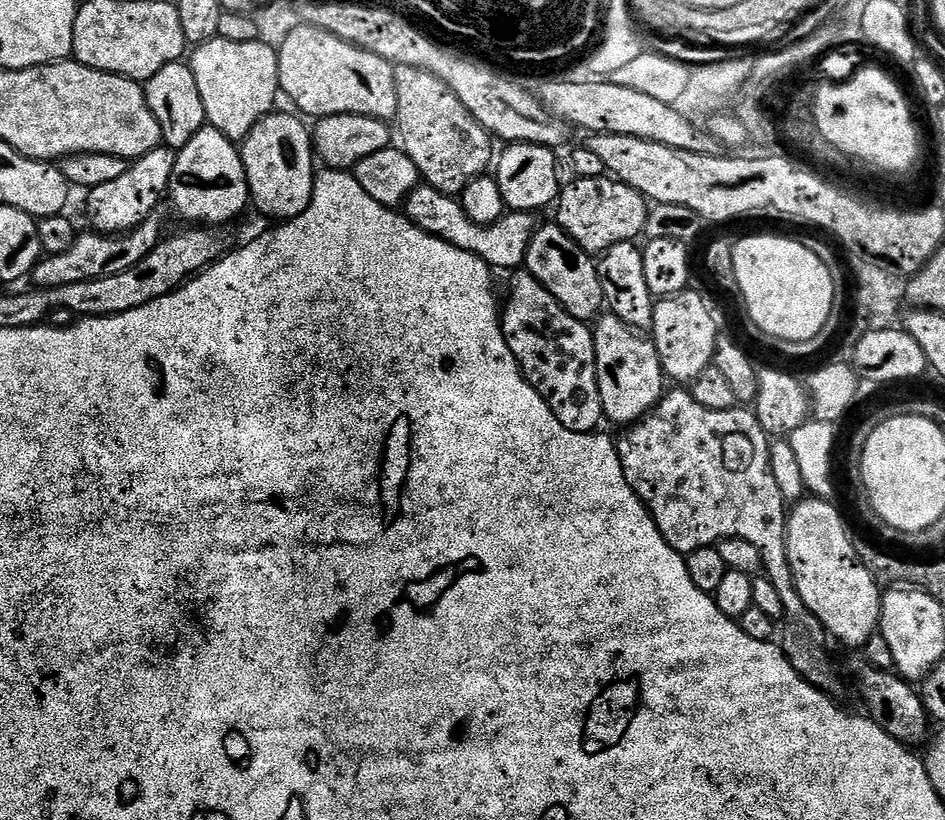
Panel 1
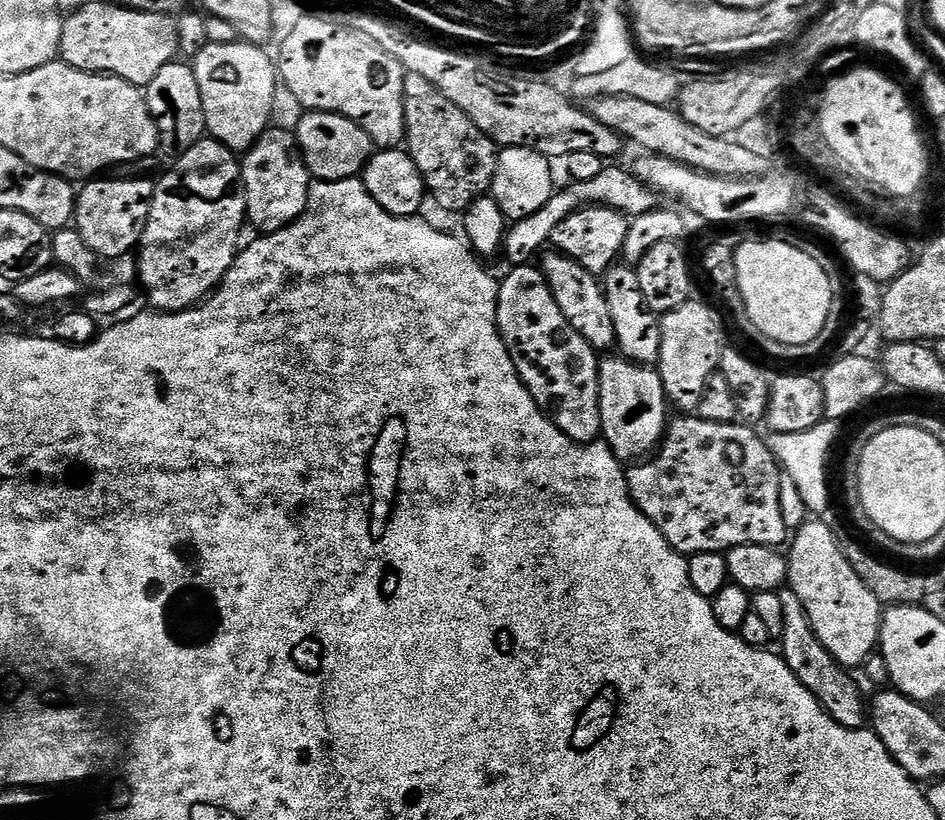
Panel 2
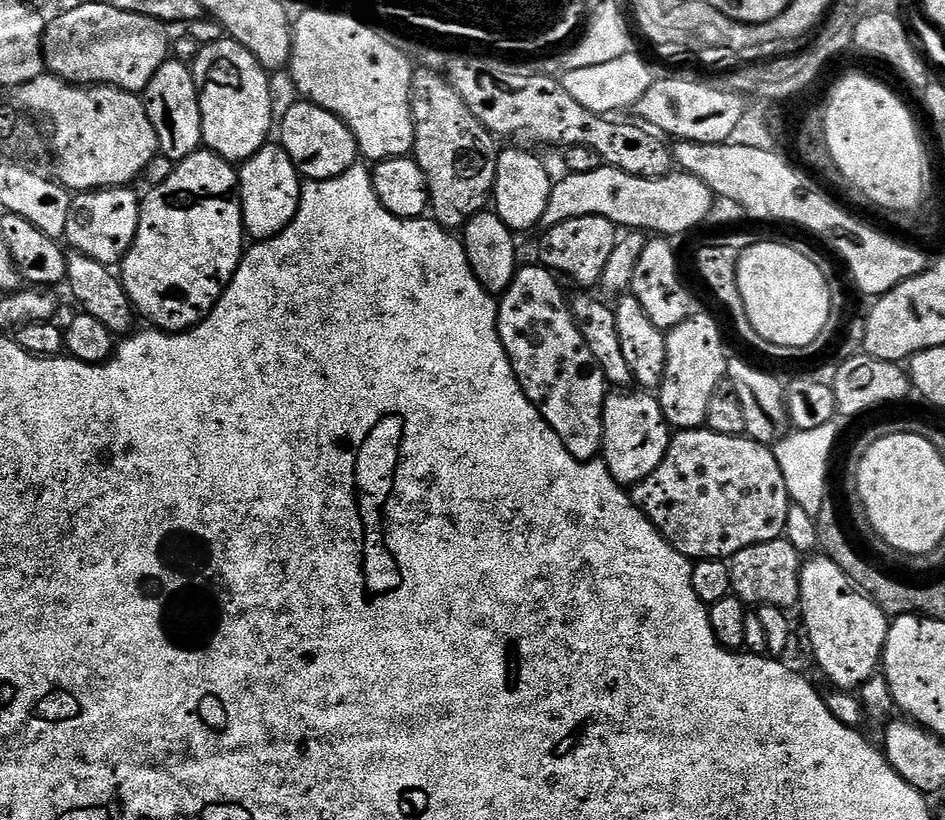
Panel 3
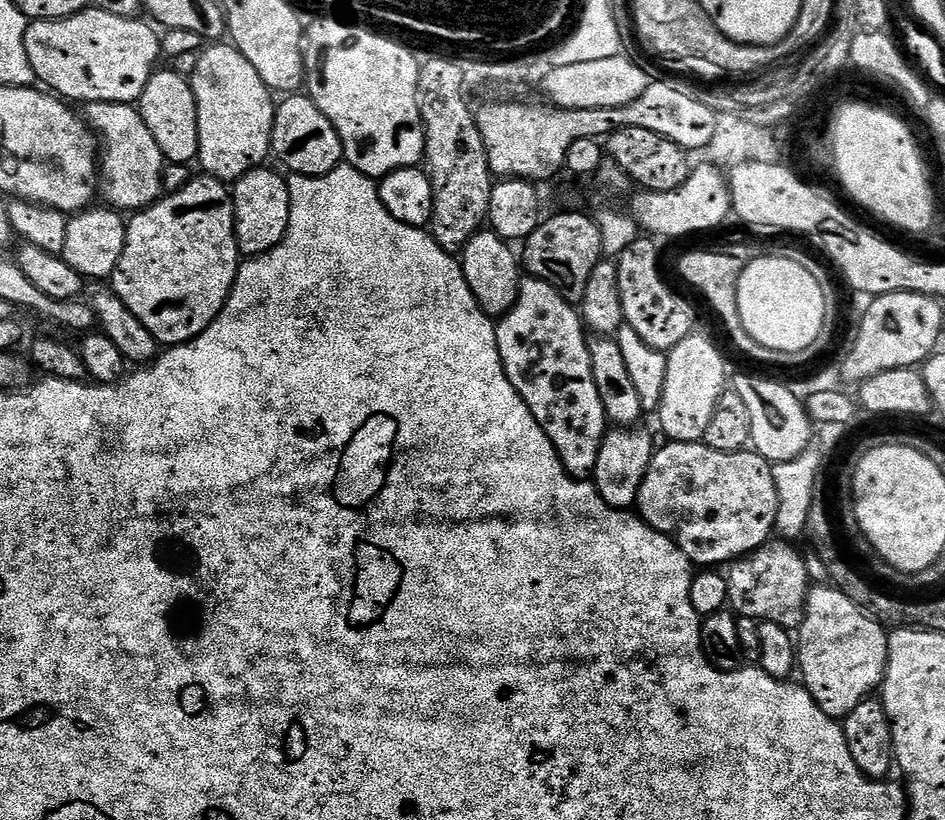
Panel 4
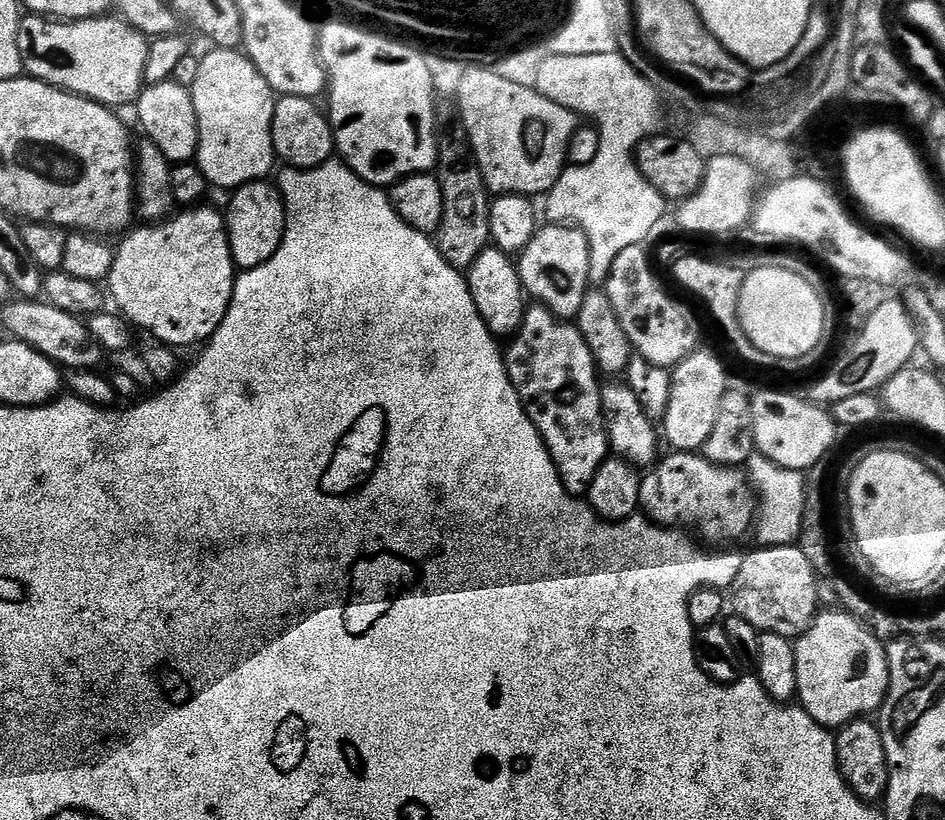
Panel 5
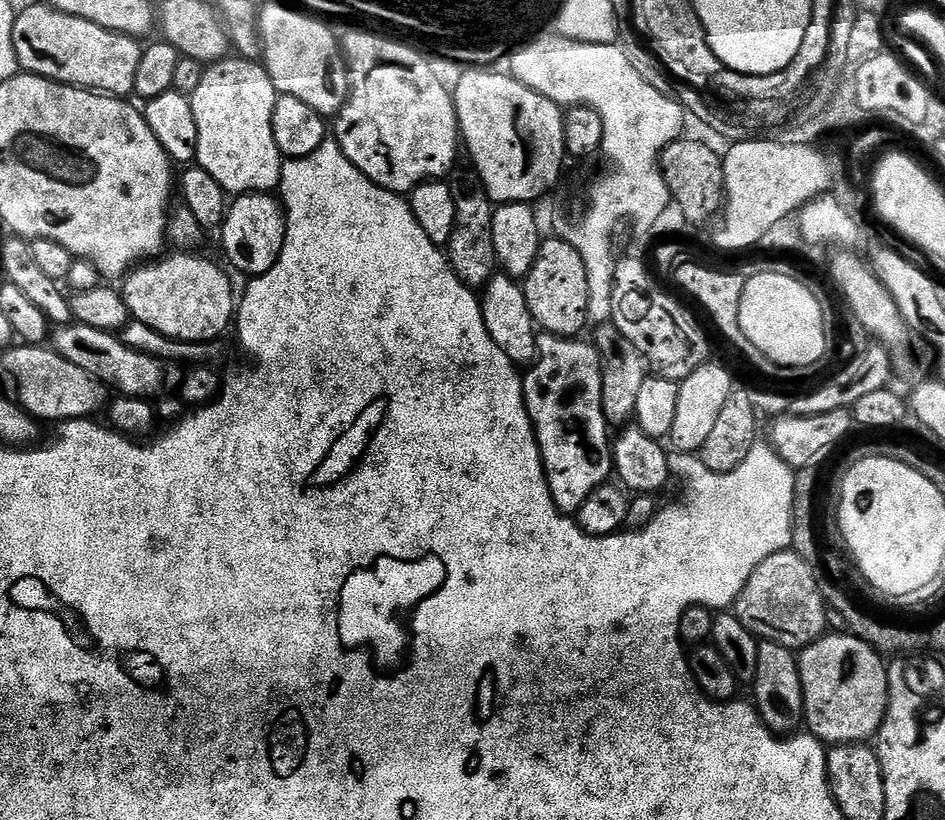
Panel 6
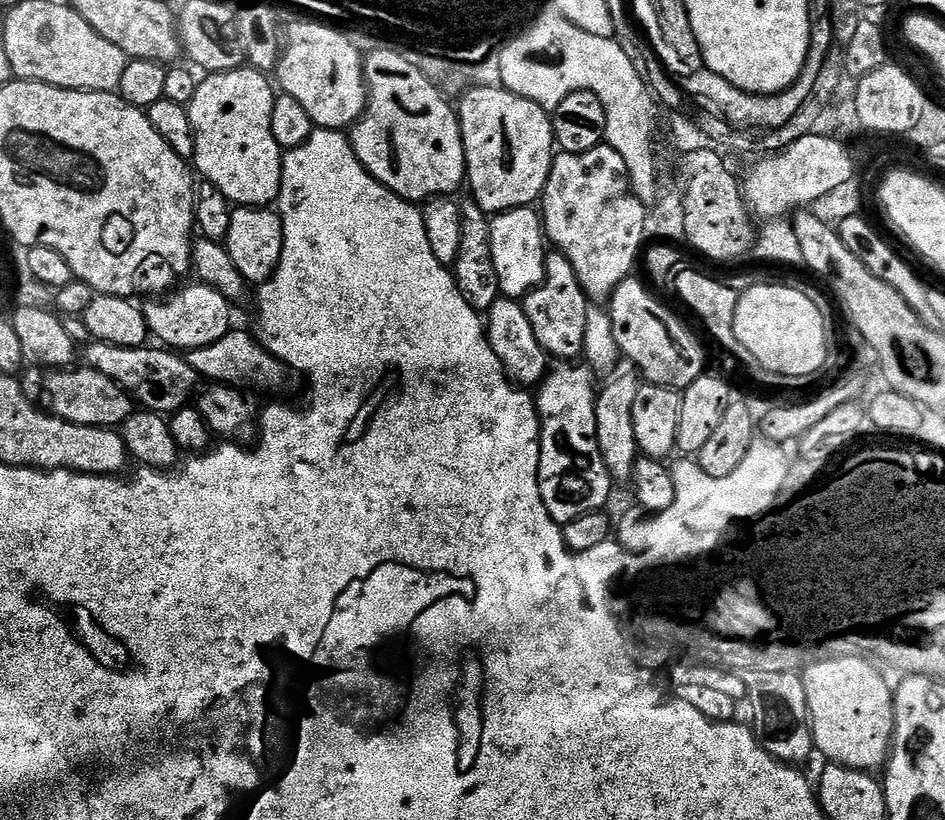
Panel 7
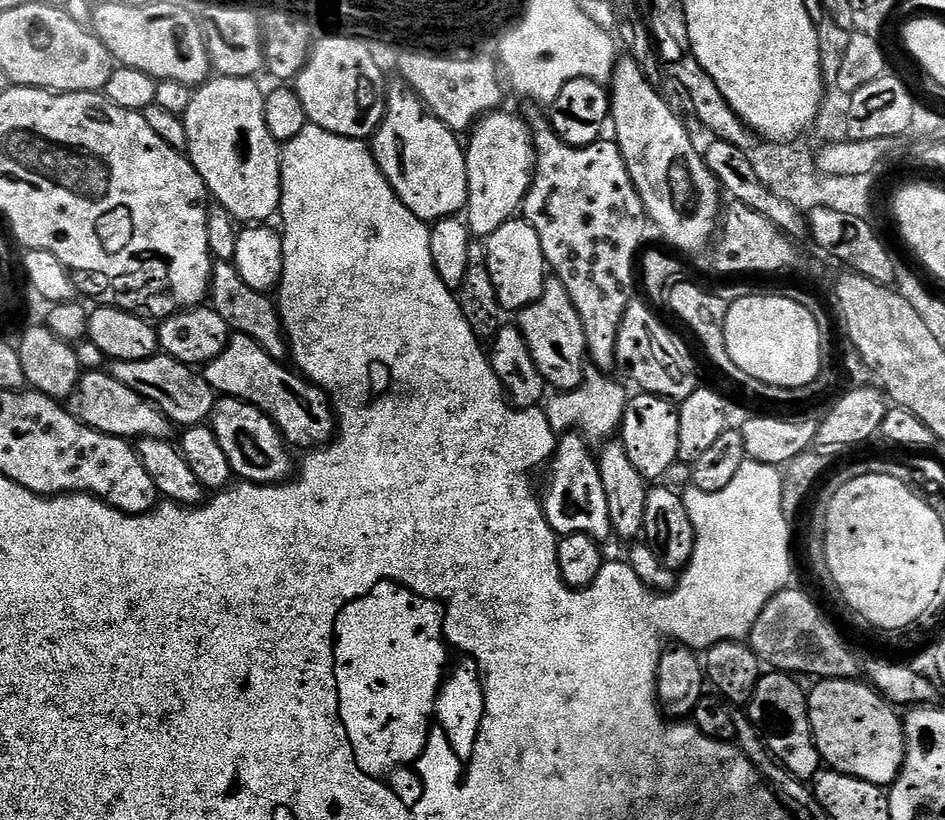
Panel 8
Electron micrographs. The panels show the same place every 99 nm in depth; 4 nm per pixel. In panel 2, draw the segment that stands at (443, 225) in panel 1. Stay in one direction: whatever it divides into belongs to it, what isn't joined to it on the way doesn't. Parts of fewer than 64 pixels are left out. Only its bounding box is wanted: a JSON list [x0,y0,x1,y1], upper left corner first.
[503,166,658,265]

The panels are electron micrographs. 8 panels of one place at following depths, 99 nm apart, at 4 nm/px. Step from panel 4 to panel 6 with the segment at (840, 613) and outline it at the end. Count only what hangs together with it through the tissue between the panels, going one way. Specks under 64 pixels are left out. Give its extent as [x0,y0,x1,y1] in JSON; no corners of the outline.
[799,631,888,746]

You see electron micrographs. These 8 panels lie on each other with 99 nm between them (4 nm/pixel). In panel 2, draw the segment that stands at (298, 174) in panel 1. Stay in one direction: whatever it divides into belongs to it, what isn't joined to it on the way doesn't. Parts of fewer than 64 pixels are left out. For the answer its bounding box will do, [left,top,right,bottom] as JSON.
[242,127,310,234]

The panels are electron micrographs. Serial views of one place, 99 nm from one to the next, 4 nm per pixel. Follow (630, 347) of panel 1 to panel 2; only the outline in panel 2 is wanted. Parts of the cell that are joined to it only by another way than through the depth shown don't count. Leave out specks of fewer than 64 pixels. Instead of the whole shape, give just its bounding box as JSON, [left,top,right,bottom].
[600,354,670,462]

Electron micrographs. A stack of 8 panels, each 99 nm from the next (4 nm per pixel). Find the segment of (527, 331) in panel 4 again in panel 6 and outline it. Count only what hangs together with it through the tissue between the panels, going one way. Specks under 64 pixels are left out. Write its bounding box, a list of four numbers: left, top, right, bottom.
[522,332,614,514]

